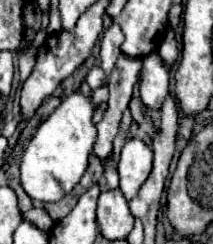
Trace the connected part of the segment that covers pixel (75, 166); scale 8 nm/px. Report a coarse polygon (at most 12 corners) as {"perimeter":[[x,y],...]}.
{"perimeter":[[68,93],[22,157],[22,187],[54,203],[88,167],[92,101]]}

